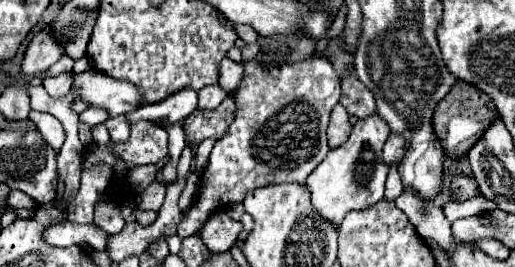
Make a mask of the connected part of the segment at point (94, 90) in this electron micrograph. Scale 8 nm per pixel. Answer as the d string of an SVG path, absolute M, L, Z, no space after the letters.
M97 70L75 74L73 86L79 88L79 98L87 100L89 106L105 108L111 116L127 114L143 106L143 102L139 102L139 90L135 90L131 82L111 78Z

